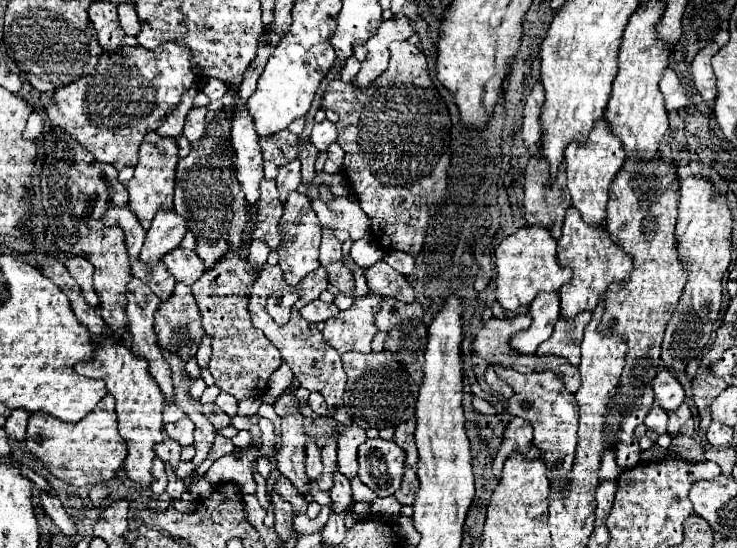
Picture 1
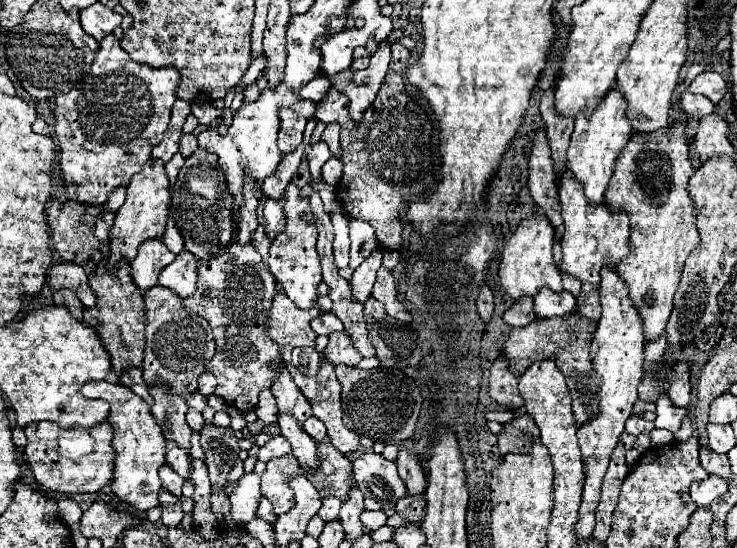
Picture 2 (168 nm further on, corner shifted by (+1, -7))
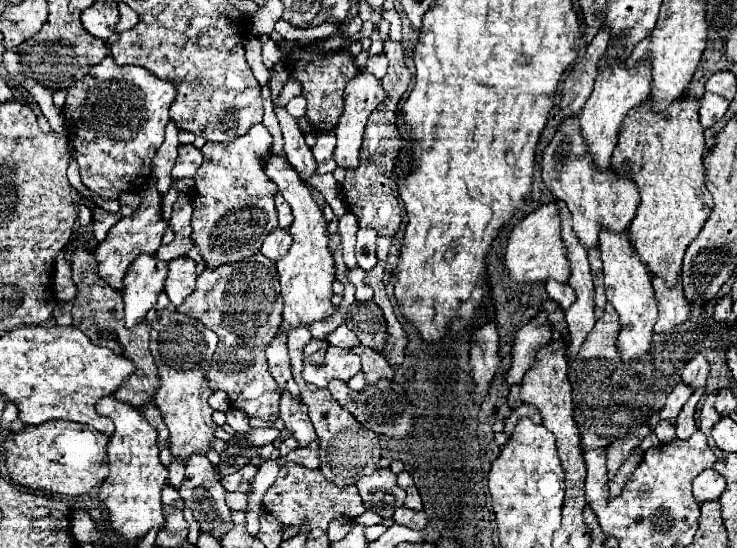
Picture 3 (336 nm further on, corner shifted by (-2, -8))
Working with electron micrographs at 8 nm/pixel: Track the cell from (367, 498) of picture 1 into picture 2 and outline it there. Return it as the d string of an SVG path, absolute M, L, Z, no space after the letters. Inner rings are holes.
M363 510L361 512L361 522L363 522L363 526L367 526L367 528L371 528L371 530L377 530L377 528L381 528L381 526L385 526L385 522L387 522L387 516L383 514L383 512L371 512L371 510Z

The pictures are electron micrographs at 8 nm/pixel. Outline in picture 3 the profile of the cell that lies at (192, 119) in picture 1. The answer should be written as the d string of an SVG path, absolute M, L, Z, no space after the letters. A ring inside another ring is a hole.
M182 145L178 149L178 159L172 167L172 179L184 179L184 177L194 177L196 169L202 163L202 153L194 145Z

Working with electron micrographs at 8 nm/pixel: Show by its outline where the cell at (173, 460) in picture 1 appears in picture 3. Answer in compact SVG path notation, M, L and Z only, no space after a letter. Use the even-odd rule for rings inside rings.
M164 485L164 489L162 489L162 503L170 505L170 507L176 507L180 511L184 509L184 501L180 499L178 491L172 485Z

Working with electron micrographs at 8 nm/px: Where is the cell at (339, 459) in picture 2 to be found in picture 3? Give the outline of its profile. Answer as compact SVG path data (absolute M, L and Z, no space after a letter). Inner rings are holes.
M286 463L280 467L278 479L274 485L264 493L264 509L272 513L282 525L294 525L302 527L308 523L308 531L312 529L328 529L328 523L336 517L348 517L354 519L362 513L366 513L366 507L358 495L358 487L346 487L340 489L334 483L328 483L320 469L308 469L298 463Z

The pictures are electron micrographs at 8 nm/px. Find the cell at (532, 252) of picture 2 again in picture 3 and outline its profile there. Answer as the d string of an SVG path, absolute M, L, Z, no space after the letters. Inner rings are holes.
M556 203L540 205L512 229L506 247L506 267L510 271L510 277L518 283L540 279L556 279L560 283L568 281L570 267L566 247L560 237L560 209L556 207Z

